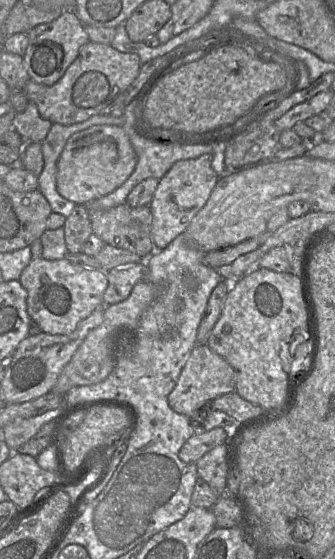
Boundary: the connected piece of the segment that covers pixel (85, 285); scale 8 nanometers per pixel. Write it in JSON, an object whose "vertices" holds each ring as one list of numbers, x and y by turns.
{"vertices":[[40,239,31,244,32,260,24,268,20,283,27,291,27,311,42,332,51,335,68,334,91,313,103,304,103,295,108,286,107,272,74,265,68,260,42,258,43,245]]}

